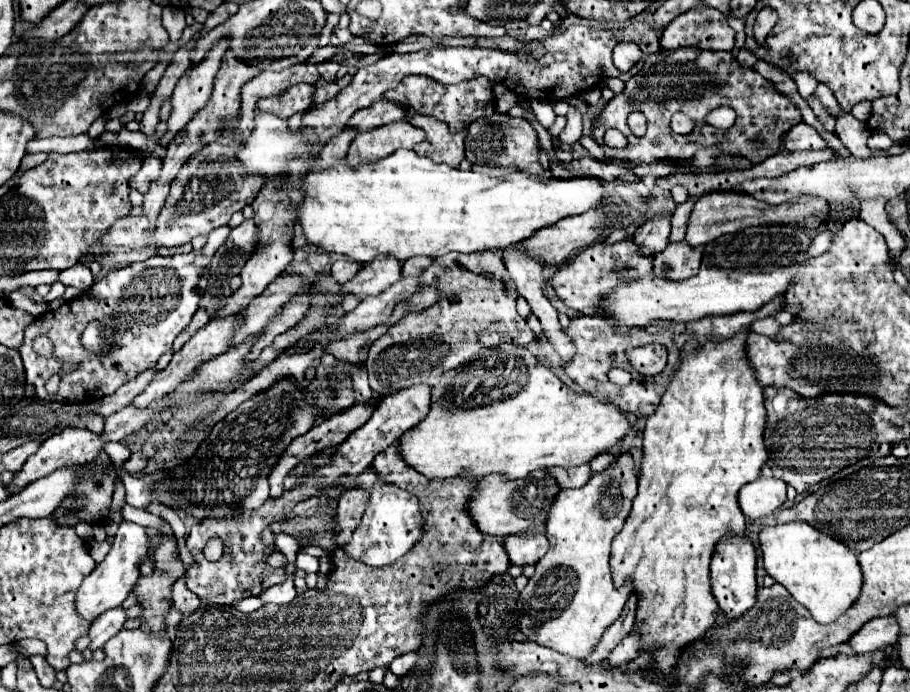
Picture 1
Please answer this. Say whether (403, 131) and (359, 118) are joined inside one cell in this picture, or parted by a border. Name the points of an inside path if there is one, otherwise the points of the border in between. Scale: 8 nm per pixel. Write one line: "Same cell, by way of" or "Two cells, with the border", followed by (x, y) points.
Two cells, with the border (358, 131), (365, 131), (368, 129), (378, 128), (379, 126), (384, 126), (385, 124), (405, 119)

